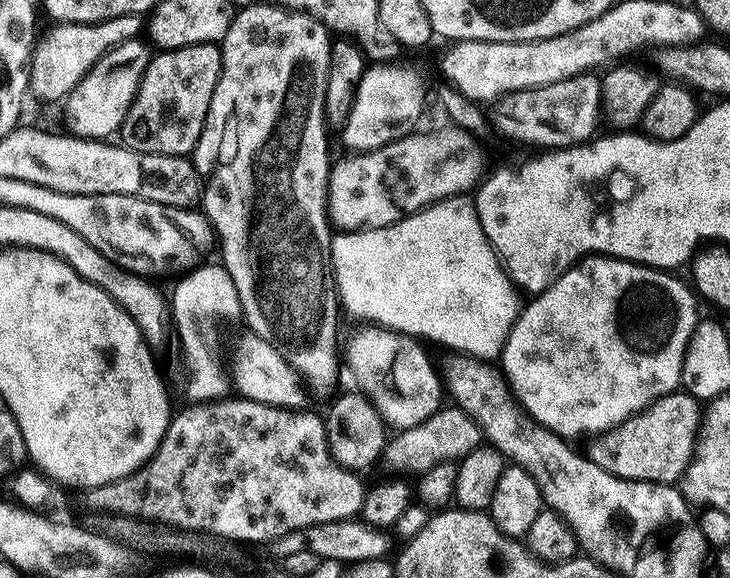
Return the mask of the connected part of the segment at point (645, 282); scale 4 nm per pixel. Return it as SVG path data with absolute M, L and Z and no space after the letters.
M585 256L580 263L575 264L573 268L568 269L564 272L556 281L546 289L545 292L539 293L528 305L521 307L519 309L516 325L510 330L508 335L508 340L504 343L504 351L502 353L502 373L506 381L507 387L510 389L511 395L514 397L516 403L542 428L548 428L549 431L554 433L556 436L562 436L565 438L573 438L572 436L589 436L589 438L595 437L597 434L603 434L608 432L612 428L616 428L623 422L623 420L629 420L631 416L636 415L636 413L641 412L642 409L647 408L649 404L654 403L656 400L660 399L662 396L668 395L670 392L675 392L681 387L680 383L680 371L682 370L682 362L684 361L684 355L686 354L686 346L690 342L693 330L696 329L698 323L698 315L696 316L696 304L698 305L698 296L695 291L687 283L683 284L682 281L676 277L668 270L661 270L658 268L649 268L647 264L636 264L633 260L618 260L615 256Z

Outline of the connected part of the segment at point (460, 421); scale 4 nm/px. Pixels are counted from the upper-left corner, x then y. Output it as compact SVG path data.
M444 406L416 427L401 429L385 444L383 461L400 468L424 471L446 460L460 460L483 441L483 432L474 419L455 406Z

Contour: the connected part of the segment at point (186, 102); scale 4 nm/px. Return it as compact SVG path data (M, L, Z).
M187 44L185 48L169 48L158 54L144 71L144 80L120 125L119 135L134 151L187 157L204 136L210 98L214 98L220 77L220 48L216 44Z

